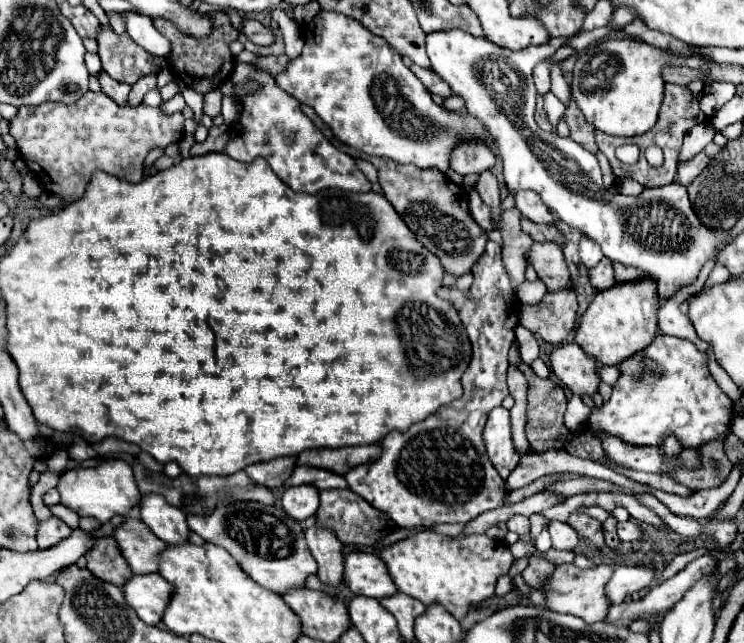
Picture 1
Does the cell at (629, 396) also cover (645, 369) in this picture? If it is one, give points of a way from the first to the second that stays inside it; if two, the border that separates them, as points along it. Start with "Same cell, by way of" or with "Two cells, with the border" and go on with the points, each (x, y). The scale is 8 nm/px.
Same cell, by way of (642, 386)

